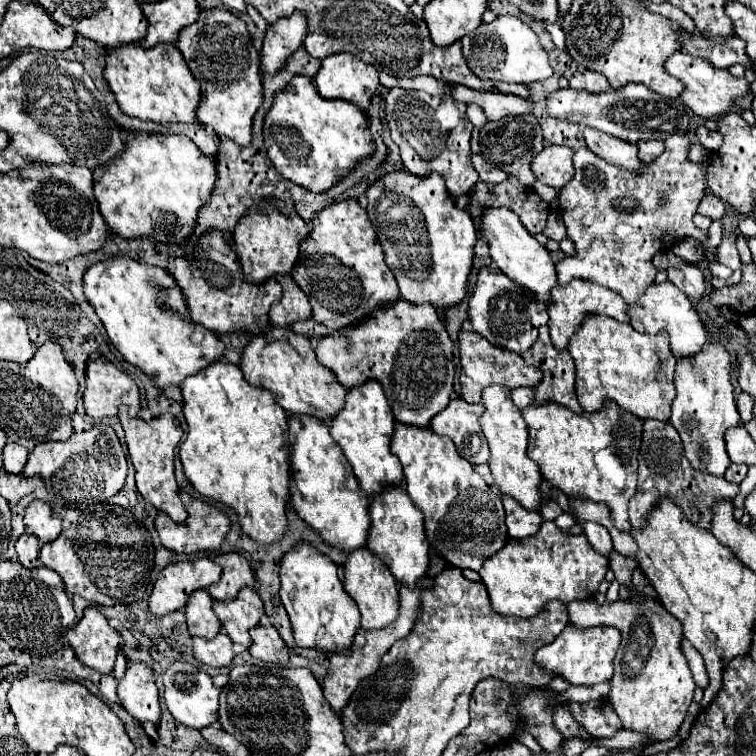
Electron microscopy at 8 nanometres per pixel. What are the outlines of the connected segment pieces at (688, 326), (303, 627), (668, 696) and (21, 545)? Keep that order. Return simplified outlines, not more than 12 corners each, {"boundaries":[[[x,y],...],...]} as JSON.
{"boundaries":[[[652,283],[630,307],[640,333],[666,331],[676,359],[708,343],[690,299]],[[312,545],[284,555],[296,645],[350,655],[360,611]],[[658,599],[572,601],[568,623],[616,627],[608,701],[666,741],[696,683]],[[34,535],[16,541],[16,559],[38,567],[40,541]]]}

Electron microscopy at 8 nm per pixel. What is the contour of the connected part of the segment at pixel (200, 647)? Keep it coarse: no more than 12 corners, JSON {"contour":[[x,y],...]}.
{"contour":[[192,637],[194,657],[210,667],[226,667],[234,659],[232,641]]}

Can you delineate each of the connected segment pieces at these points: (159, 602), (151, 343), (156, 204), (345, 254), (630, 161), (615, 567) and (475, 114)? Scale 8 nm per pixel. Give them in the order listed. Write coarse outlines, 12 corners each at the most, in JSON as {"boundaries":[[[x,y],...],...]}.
{"boundaries":[[[210,559],[166,565],[148,607],[162,617],[184,609],[196,589],[220,581]],[[114,257],[84,293],[154,387],[222,359],[176,279]],[[132,133],[94,169],[124,239],[182,245],[216,185],[186,135]],[[354,199],[314,217],[292,277],[314,321],[356,325],[400,297]],[[584,129],[590,151],[604,161],[638,169],[638,147],[598,129]],[[610,553],[610,569],[620,585],[628,585],[638,567],[632,557]],[[468,105],[466,117],[476,129],[486,123],[478,105]]]}

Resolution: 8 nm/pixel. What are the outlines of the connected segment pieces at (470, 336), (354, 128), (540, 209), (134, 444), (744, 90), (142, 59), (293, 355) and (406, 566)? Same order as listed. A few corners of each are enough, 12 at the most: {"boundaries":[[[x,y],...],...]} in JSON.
{"boundaries":[[[460,331],[462,399],[536,387],[540,369],[474,331]],[[296,75],[264,145],[282,177],[324,193],[376,147],[356,105]],[[516,177],[500,185],[478,181],[468,213],[488,207],[516,211],[528,233],[542,233],[548,205]],[[120,409],[138,491],[182,523],[172,413],[142,421]],[[674,53],[666,71],[686,91],[682,103],[704,119],[732,111],[752,93],[744,77]],[[124,45],[104,79],[122,113],[196,123],[200,85],[174,45]],[[290,329],[254,335],[250,385],[288,415],[332,421],[346,389]],[[404,487],[370,505],[368,549],[398,585],[428,571],[424,517]]]}

